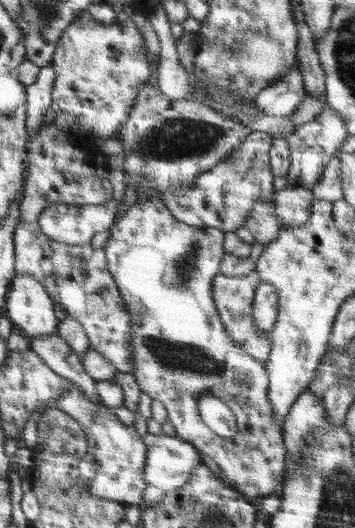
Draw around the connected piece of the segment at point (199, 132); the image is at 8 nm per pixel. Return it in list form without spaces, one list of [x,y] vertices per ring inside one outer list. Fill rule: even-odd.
[[[145,84],[138,90],[138,95],[131,112],[122,122],[116,138],[123,146],[123,170],[125,180],[133,179],[135,186],[138,180],[148,182],[158,192],[169,190],[186,190],[195,184],[200,174],[210,171],[216,164],[223,162],[253,131],[243,123],[233,121],[221,111],[217,111],[204,103],[186,99],[171,101],[166,94],[151,84]]]

